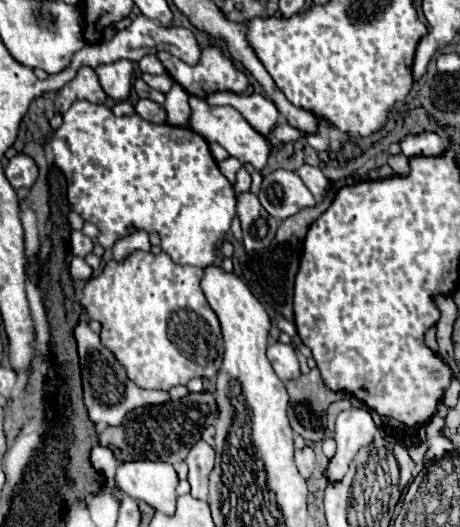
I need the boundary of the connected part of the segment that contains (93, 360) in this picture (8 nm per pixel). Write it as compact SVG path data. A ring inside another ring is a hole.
M87 320L79 322L75 328L75 340L79 348L79 360L81 360L81 374L83 374L83 392L85 392L85 406L89 412L89 418L95 426L117 426L125 418L127 412L139 408L139 406L153 406L169 402L169 392L157 392L157 390L143 390L135 386L127 376L125 368L117 362L113 352L109 352L103 344L99 334L95 334Z

